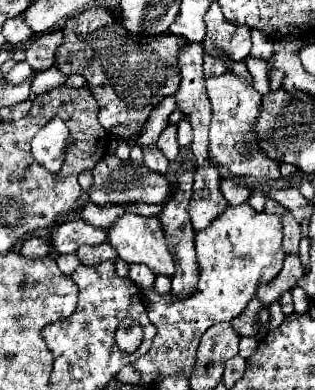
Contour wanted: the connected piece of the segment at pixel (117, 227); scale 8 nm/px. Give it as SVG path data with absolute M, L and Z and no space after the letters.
M124 214L107 230L107 240L117 250L119 258L127 264L145 264L155 276L173 276L175 272L175 260L169 250L165 232L159 224L157 216L140 216L136 214Z

